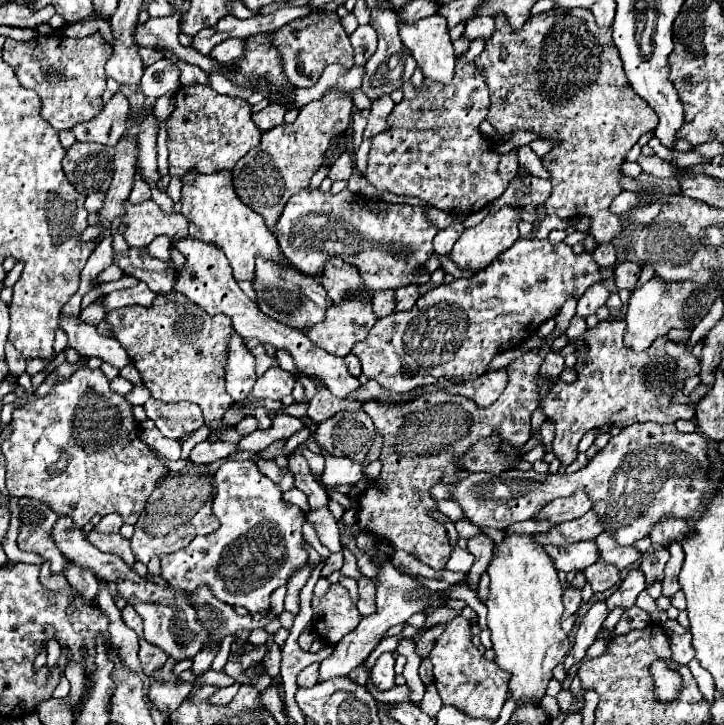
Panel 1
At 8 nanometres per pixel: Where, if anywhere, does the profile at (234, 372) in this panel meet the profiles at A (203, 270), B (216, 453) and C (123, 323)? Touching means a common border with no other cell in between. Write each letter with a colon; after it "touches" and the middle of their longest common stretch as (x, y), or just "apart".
A: touches (239, 334)
B: apart
C: touches (224, 369)

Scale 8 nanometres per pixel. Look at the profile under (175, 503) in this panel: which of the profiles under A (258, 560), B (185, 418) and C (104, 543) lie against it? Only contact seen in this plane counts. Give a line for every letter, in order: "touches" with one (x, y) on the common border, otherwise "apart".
A: touches (200, 534)
B: apart
C: touches (131, 549)

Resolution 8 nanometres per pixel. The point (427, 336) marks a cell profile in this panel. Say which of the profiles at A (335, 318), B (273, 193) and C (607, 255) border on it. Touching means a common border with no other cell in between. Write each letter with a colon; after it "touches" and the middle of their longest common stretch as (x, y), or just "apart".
A: touches (367, 335)
B: apart
C: touches (595, 260)

